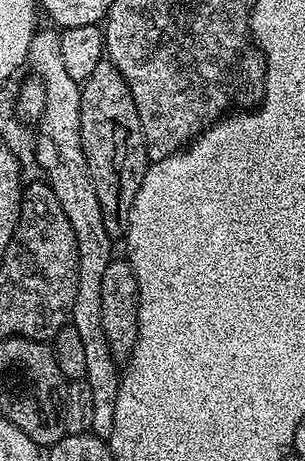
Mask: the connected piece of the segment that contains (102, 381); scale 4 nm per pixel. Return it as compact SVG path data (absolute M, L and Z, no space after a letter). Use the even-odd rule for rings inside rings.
M56 27L37 28L32 37L27 64L32 65L35 80L44 89L44 109L38 124L40 135L35 138L36 158L41 174L49 187L58 195L70 227L74 227L74 239L78 243L78 295L74 299L70 324L78 329L86 354L86 371L83 380L90 383L90 395L94 395L94 419L91 432L102 438L109 438L114 427L114 403L118 399L118 387L122 376L116 370L117 358L113 357L106 343L106 331L102 331L102 274L114 259L114 239L102 223L102 207L98 207L98 195L94 195L94 183L86 167L86 159L80 142L80 91L81 82L70 79L62 60L60 29Z

